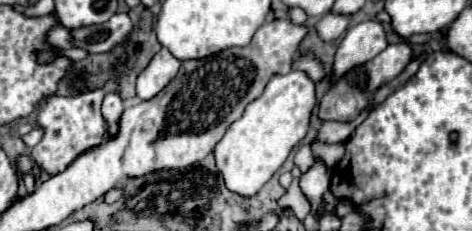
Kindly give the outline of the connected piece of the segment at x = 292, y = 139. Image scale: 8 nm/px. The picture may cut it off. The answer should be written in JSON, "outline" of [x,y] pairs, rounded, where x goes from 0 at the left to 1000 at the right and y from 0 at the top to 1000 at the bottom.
{"outline":[[[619,299],[606,325],[581,325],[559,403],[517,472],[517,498],[483,550],[479,584],[453,636],[458,714],[479,810],[517,853],[542,844],[551,810],[597,723],[619,636],[648,593],[665,455],[669,385],[665,351],[648,316],[623,316]]]}

